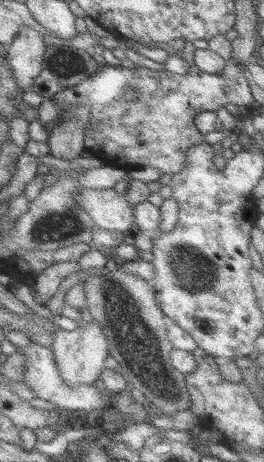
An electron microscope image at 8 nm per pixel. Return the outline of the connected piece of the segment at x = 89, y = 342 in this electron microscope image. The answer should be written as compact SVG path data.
M86 317L83 326L75 327L74 330L60 329L54 323L52 328L54 328L53 342L49 348L53 353L57 374L63 380L63 384L69 386L69 388L75 388L75 386L81 386L81 384L89 386L89 384L98 381L103 362L108 355L109 343L97 321Z

